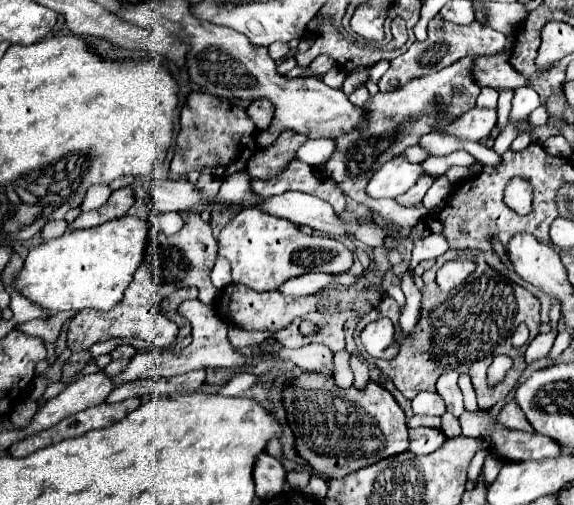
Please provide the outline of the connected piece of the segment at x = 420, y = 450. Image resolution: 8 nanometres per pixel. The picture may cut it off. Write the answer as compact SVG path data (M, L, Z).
M411 428L409 430L409 450L413 454L431 454L433 450L437 450L437 446L445 444L445 434L441 434L441 430L437 428Z

